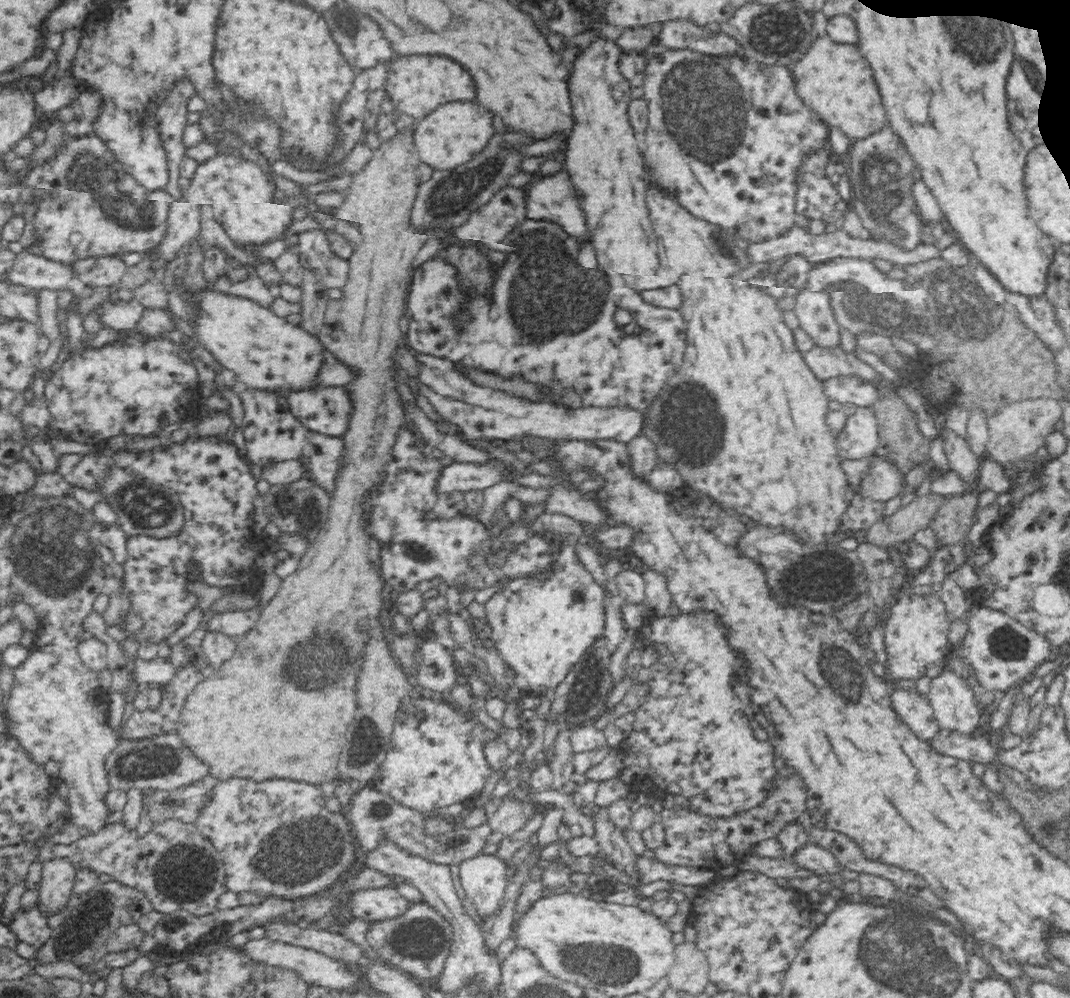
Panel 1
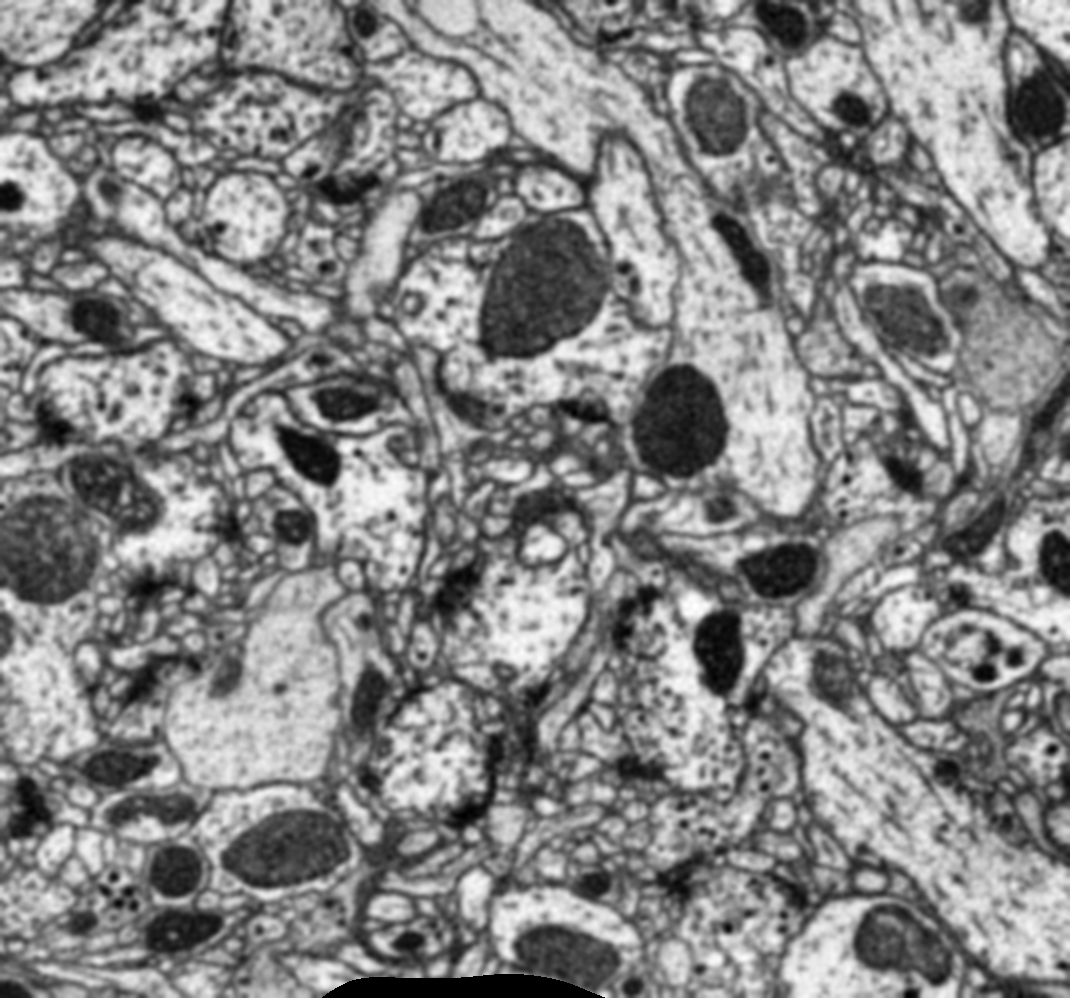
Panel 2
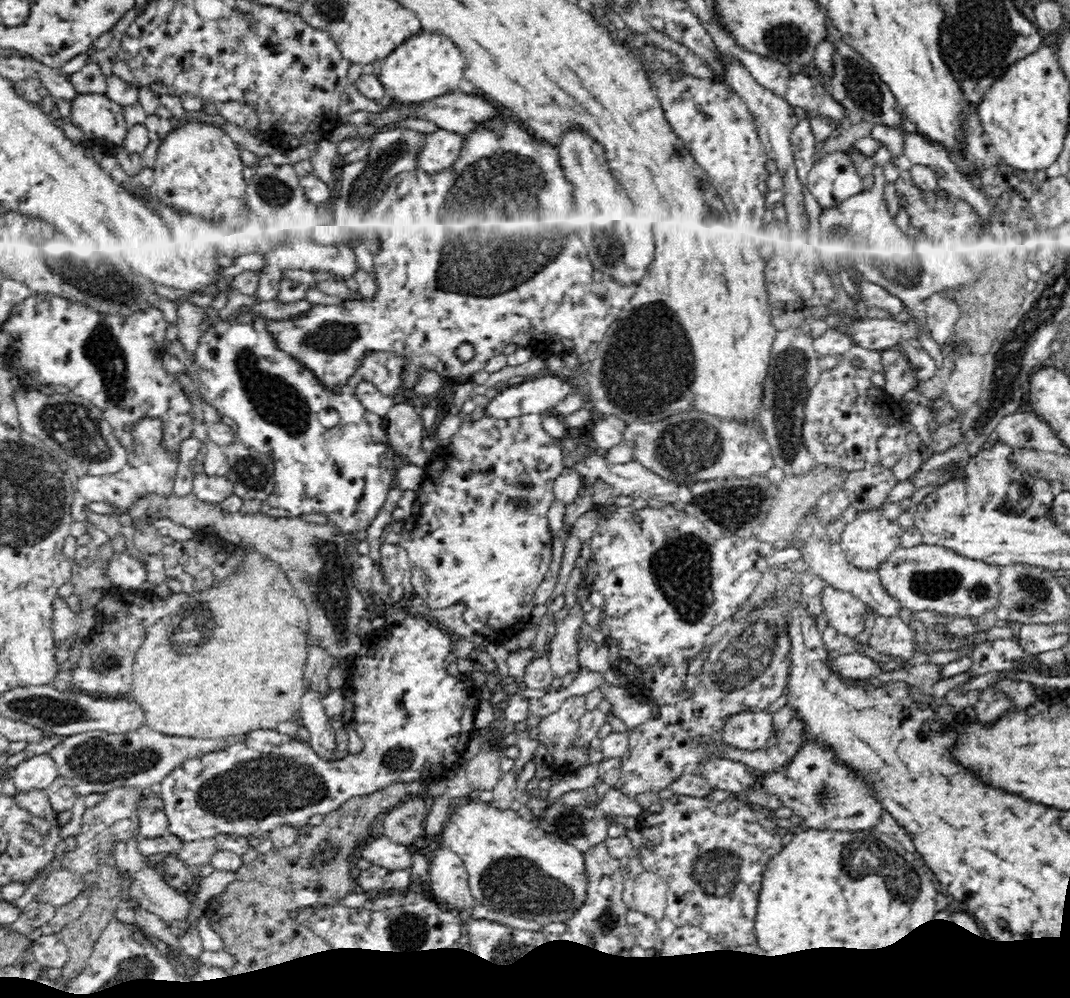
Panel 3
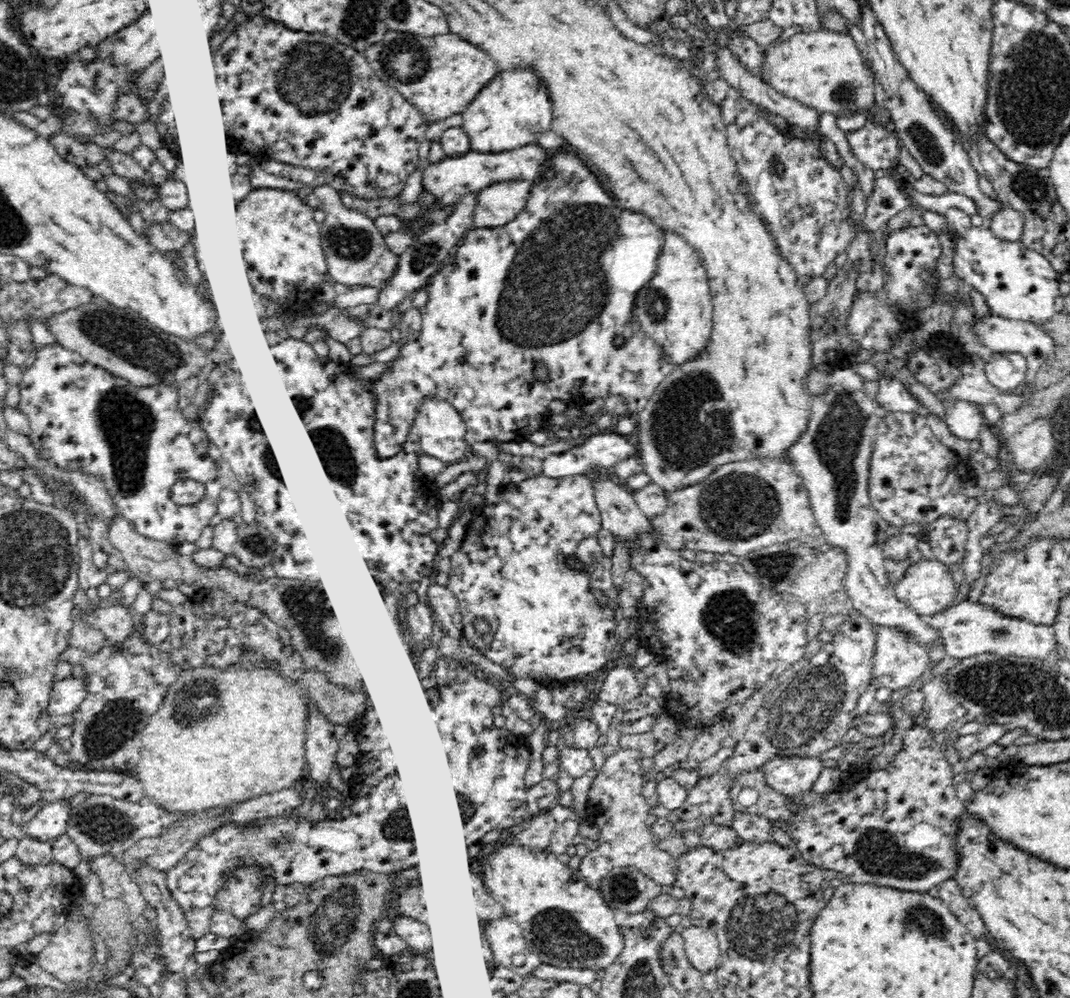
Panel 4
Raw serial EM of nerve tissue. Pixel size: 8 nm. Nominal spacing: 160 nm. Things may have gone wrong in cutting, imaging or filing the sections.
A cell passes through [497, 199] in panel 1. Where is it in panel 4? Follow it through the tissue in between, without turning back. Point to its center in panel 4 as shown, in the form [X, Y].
[496, 205]

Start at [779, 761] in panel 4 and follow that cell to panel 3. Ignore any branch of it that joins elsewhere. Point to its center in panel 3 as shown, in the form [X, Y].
[750, 729]

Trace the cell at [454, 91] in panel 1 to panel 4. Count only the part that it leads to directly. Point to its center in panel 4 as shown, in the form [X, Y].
[440, 75]

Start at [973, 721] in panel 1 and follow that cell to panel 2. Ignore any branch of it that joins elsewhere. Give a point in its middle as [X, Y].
[935, 698]

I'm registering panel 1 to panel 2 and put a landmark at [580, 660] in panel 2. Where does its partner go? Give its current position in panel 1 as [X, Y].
[592, 662]

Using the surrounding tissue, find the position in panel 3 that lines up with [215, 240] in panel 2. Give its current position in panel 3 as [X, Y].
[164, 182]

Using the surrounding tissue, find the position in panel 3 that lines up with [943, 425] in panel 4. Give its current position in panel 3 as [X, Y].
[884, 368]

